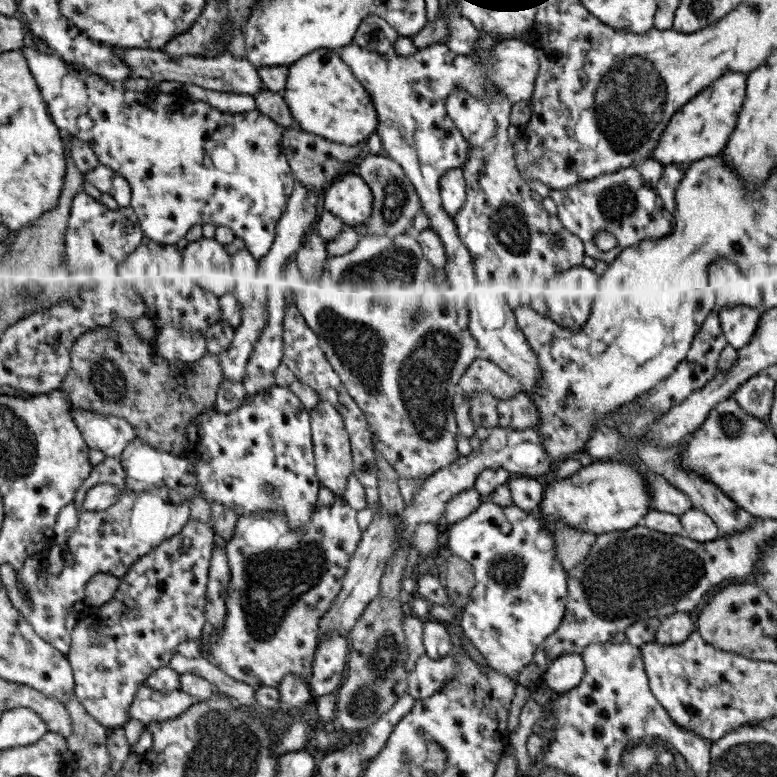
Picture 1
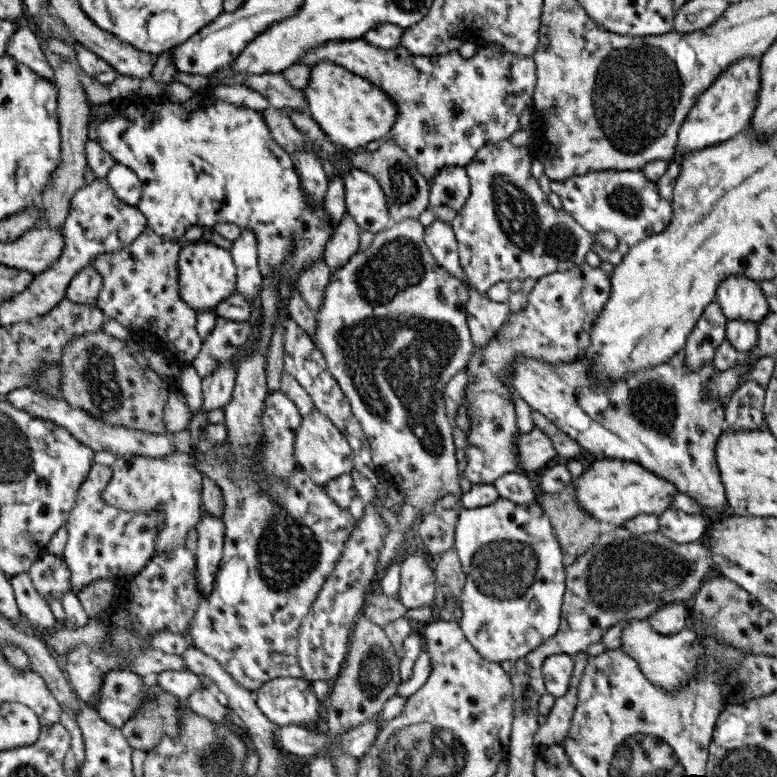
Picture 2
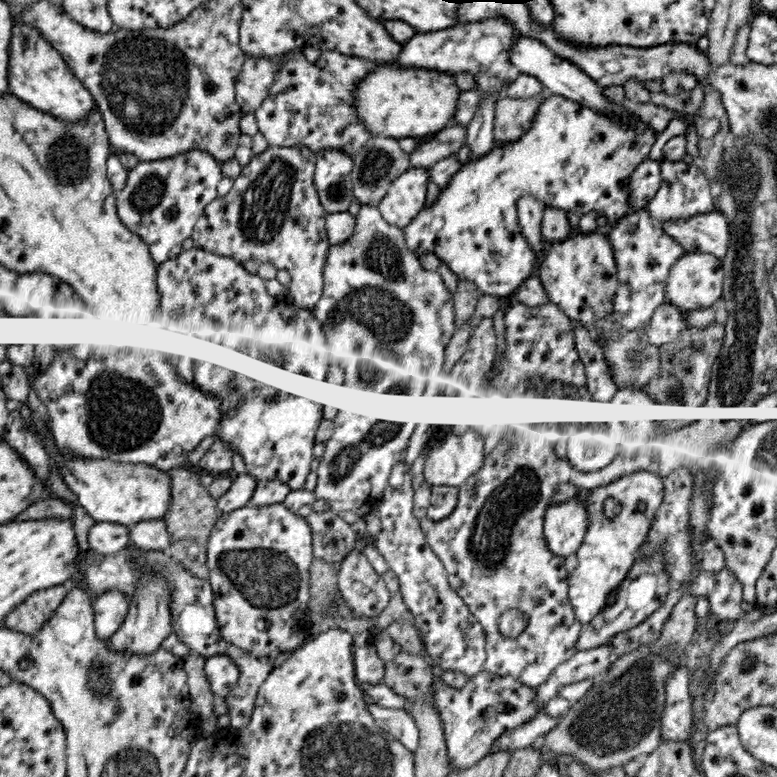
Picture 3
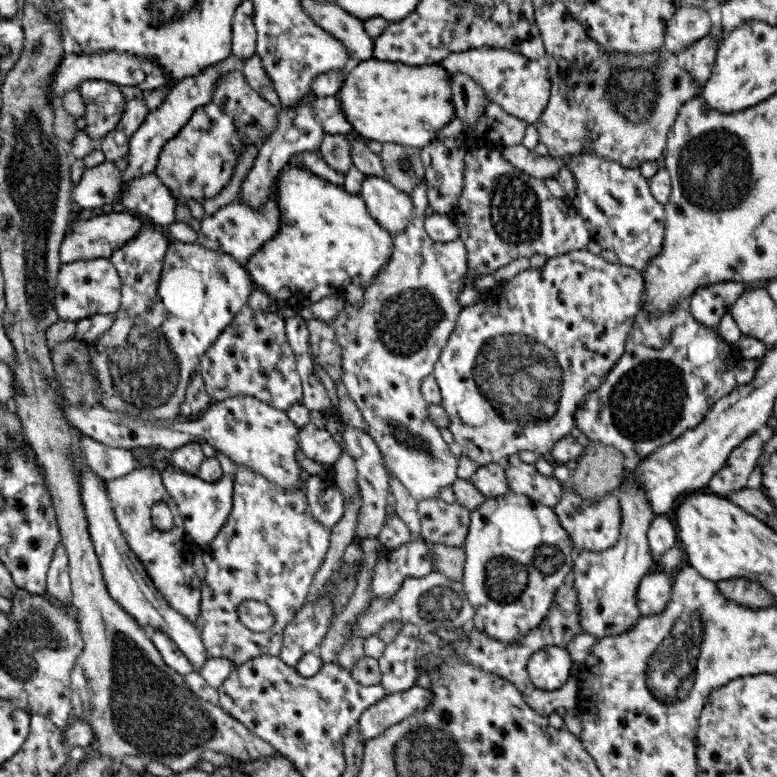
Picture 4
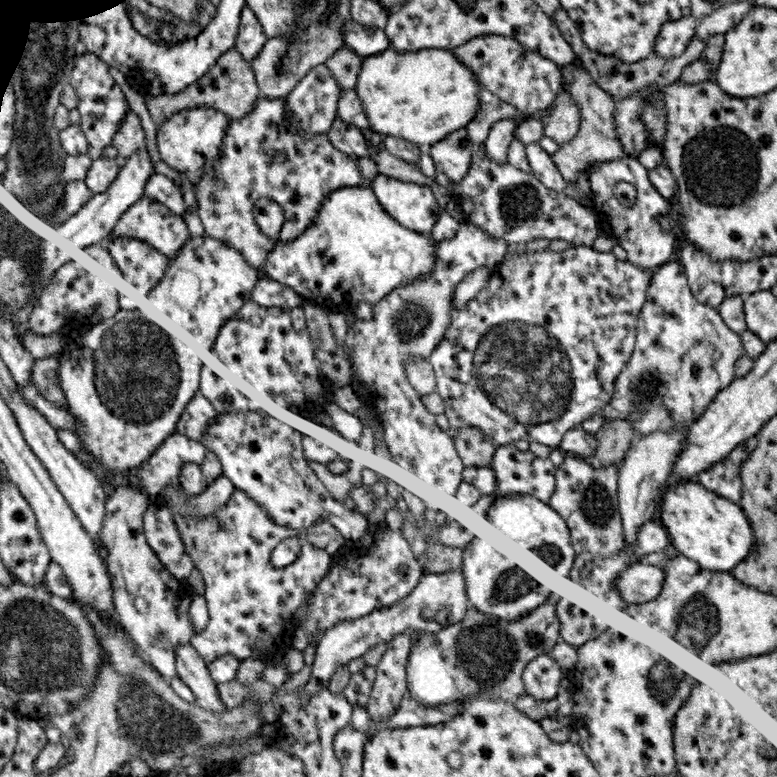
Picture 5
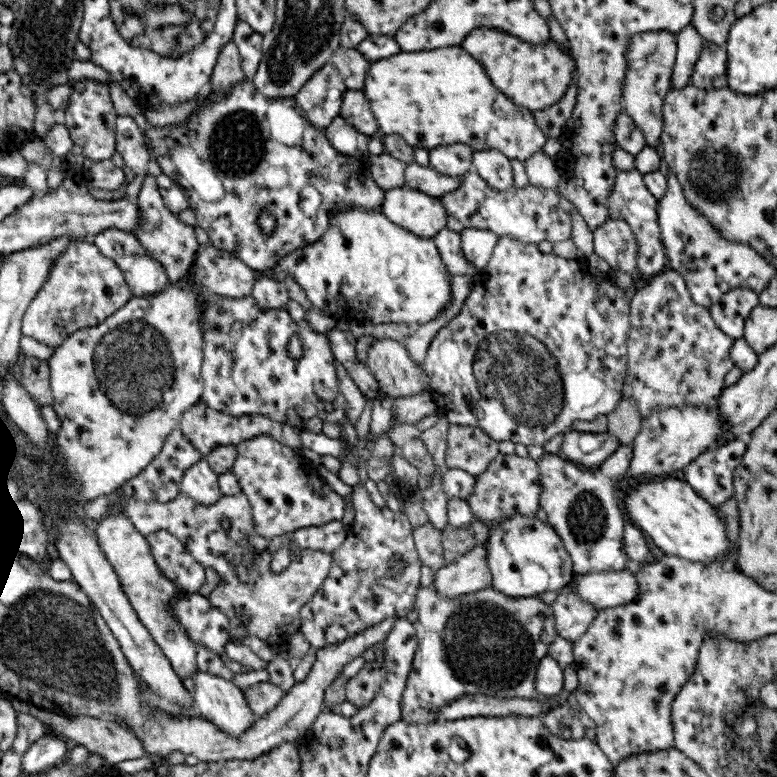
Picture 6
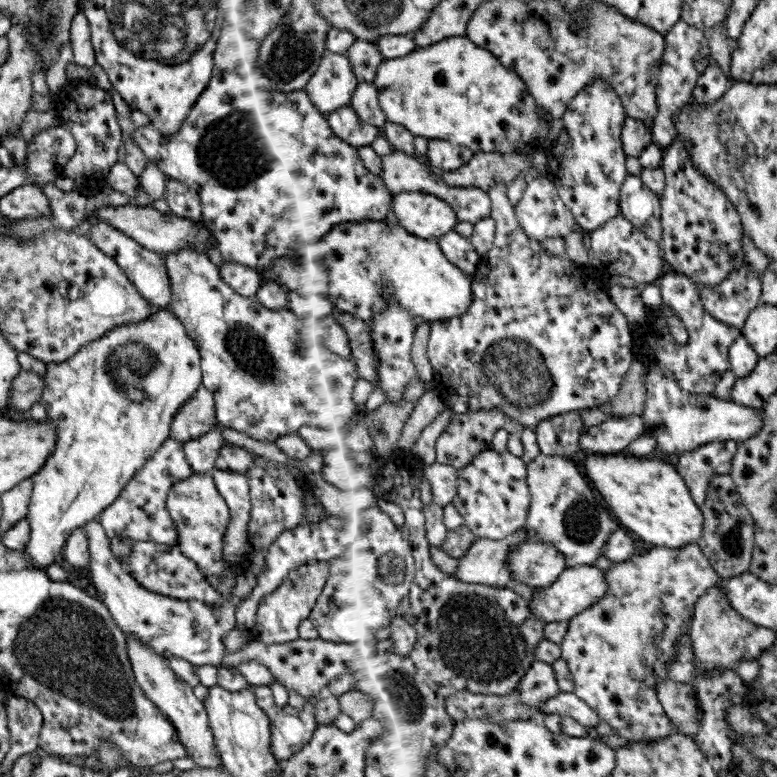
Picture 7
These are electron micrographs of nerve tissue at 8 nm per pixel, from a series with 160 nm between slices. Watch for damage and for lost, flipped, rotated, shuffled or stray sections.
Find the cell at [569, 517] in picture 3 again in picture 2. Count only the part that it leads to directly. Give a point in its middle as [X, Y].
[211, 532]

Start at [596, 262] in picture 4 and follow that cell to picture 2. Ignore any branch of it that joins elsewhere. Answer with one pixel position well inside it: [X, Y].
[555, 326]

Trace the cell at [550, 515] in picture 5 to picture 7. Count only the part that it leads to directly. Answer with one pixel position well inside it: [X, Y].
[536, 564]

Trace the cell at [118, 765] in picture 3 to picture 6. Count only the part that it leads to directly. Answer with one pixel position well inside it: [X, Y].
[633, 659]

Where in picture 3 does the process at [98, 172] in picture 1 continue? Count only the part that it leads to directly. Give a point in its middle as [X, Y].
[645, 181]

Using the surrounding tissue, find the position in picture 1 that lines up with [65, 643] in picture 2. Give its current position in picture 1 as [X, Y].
[70, 643]

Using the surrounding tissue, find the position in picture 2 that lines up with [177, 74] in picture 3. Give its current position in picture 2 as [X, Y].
[603, 83]

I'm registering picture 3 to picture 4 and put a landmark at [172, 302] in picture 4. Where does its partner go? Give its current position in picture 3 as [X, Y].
[608, 294]

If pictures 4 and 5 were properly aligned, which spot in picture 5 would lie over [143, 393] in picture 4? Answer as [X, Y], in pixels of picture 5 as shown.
[139, 398]

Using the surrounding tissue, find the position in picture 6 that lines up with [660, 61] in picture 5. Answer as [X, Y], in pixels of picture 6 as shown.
[657, 65]

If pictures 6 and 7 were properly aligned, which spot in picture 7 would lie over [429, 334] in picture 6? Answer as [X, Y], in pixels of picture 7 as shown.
[428, 330]

